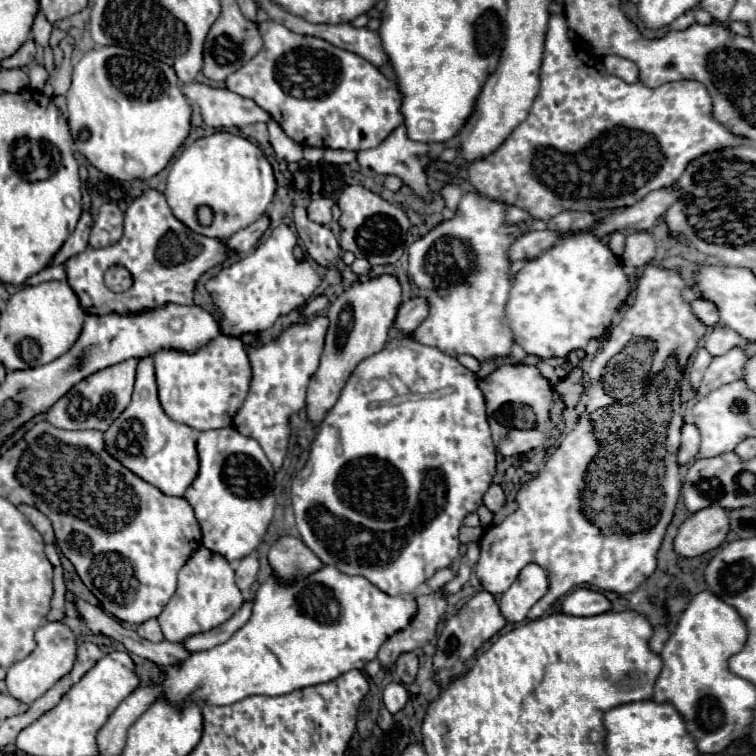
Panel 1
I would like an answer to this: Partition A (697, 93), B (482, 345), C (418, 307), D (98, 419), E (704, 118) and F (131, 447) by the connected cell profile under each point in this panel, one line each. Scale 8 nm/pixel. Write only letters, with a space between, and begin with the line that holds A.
A E
B
C
D
F

